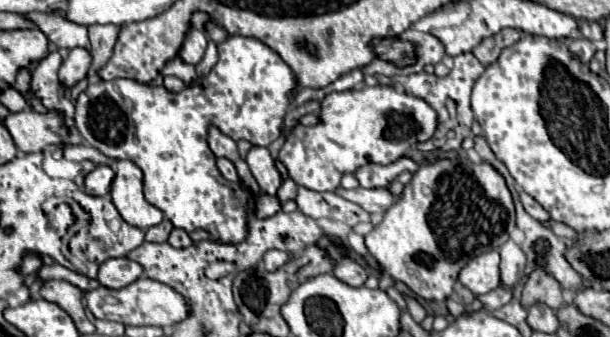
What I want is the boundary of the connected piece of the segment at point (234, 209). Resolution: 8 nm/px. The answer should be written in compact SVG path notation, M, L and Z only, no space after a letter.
M233 35L219 47L219 61L211 73L197 79L181 93L169 93L165 87L149 87L131 79L99 81L87 87L75 101L75 129L87 145L99 149L107 157L123 157L133 161L145 175L145 199L155 205L177 229L207 231L217 243L241 243L249 233L249 201L251 193L241 183L229 183L215 165L215 155L207 145L207 127L215 125L229 137L261 139L269 147L281 131L281 123L297 95L297 75L291 67L265 43Z

